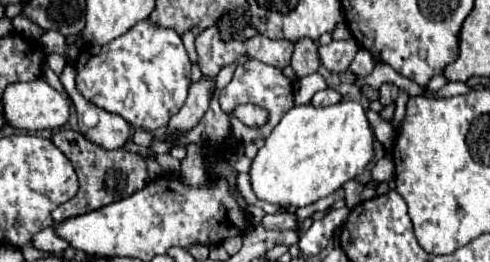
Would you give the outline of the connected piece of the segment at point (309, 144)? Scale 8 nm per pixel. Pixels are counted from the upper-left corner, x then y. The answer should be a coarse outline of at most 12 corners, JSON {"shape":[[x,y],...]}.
{"shape":[[358,102],[294,106],[250,164],[270,204],[356,178],[374,132]]}

